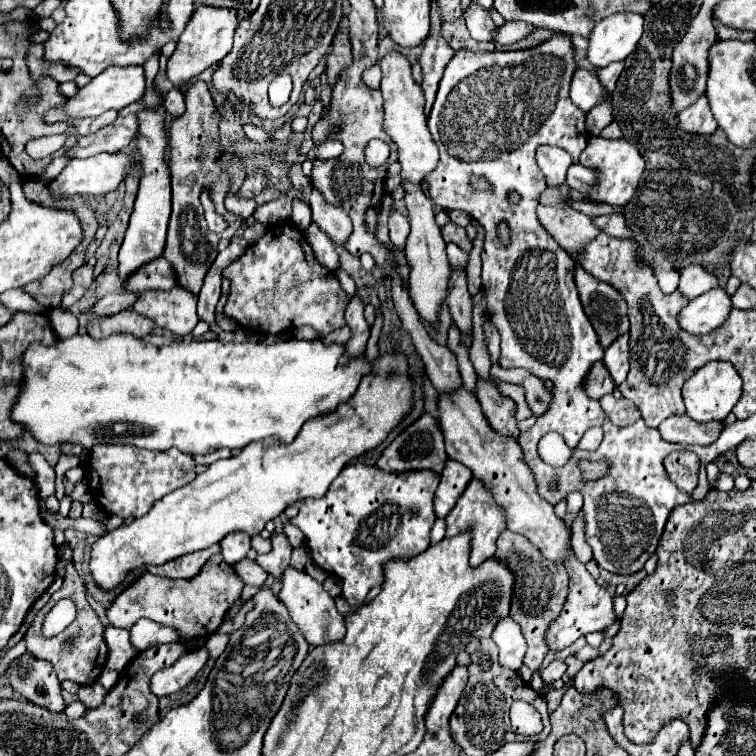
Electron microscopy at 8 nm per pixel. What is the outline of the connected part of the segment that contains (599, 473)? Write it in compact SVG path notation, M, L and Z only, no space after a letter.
M581 460L581 462L579 462L579 468L581 468L581 474L583 474L583 480L585 480L585 482L591 482L591 480L599 480L599 478L607 476L607 472L609 472L609 462L607 462L607 460L599 460L599 462Z

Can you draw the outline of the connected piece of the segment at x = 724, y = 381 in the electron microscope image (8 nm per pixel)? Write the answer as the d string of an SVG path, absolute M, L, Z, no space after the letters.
M707 362L697 372L691 374L691 378L681 388L683 402L685 402L685 414L691 416L695 422L711 422L711 420L725 420L727 414L733 410L733 406L741 398L741 380L735 368L731 368L727 362Z

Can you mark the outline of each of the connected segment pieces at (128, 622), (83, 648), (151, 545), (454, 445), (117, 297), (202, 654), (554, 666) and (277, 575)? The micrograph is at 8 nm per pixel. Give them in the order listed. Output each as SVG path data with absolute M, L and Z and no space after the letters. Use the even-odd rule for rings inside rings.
M213 554L201 568L195 580L167 580L153 574L143 574L137 582L133 582L123 594L107 610L107 618L113 626L131 630L131 626L139 618L149 618L159 624L167 624L179 630L185 638L213 634L221 622L225 620L225 612L229 606L241 596L243 580L237 576L235 568L223 560L221 554Z
M66 574L63 579L63 586L59 592L55 592L47 606L37 614L33 626L29 628L29 632L25 634L25 642L27 642L27 650L31 656L39 658L39 660L47 660L53 664L53 670L57 672L57 678L59 682L63 680L71 680L71 682L77 682L77 684L89 684L89 682L95 682L97 680L97 674L101 674L101 670L105 668L105 662L107 662L107 644L105 644L105 626L101 624L101 620L97 618L97 614L93 612L93 608L87 604L86 589L84 582L79 574ZM61 598L69 598L77 604L77 618L73 620L73 624L69 626L69 630L63 630L59 636L53 636L53 638L43 638L43 620L47 616L47 612L61 600ZM73 638L75 644L71 650L65 650L63 644L65 640Z
M389 352L375 358L371 374L361 378L361 384L357 392L351 396L351 400L339 404L335 412L327 412L325 416L315 416L315 420L307 420L307 424L303 424L299 436L291 444L279 444L279 440L263 440L259 444L249 444L229 460L217 460L205 472L197 474L189 484L167 494L143 518L135 518L123 524L123 518L108 515L103 520L107 534L97 538L91 546L91 578L99 588L113 590L127 578L129 572L133 572L139 566L159 566L189 552L205 550L235 530L247 532L249 536L261 534L265 524L277 518L285 510L285 506L305 500L309 496L321 498L327 492L329 484L335 480L335 476L349 464L349 460L377 448L403 422L403 418L409 416L411 408L413 380L407 366L407 356L403 352Z
M459 388L453 394L441 394L439 422L449 458L471 468L473 478L481 480L483 486L489 488L495 504L505 512L507 530L523 534L543 552L543 556L547 556L547 560L559 560L563 564L571 534L567 532L563 520L555 516L553 506L537 494L533 476L523 462L523 452L517 440L507 440L505 436L491 432L491 426L487 424L477 398L465 388Z
M119 292L119 294L107 294L103 296L95 306L93 306L93 314L97 318L105 318L105 316L111 316L111 314L117 314L121 310L127 310L131 308L135 302L137 302L137 294L133 292Z
M207 648L185 652L173 666L159 670L151 678L151 694L155 694L157 698L163 698L163 696L181 692L197 676L197 672L205 666L207 658L209 658Z
M553 660L553 662L541 672L541 678L543 678L545 684L553 684L555 680L561 679L561 676L565 674L566 670L567 665L565 662L561 662L561 660Z
M285 534L281 536L271 536L273 542L273 550L269 554L257 556L257 564L275 578L275 582L271 584L271 592L275 594L275 598L279 598L279 590L281 590L281 576L285 572L285 568L289 566L291 560L291 544L287 540Z

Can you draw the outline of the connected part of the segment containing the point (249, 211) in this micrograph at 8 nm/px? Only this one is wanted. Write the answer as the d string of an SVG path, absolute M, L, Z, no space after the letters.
M236 196L227 197L224 201L224 204L227 210L241 216L243 219L247 219L249 216L253 215L256 208L256 202L254 199L237 199Z

